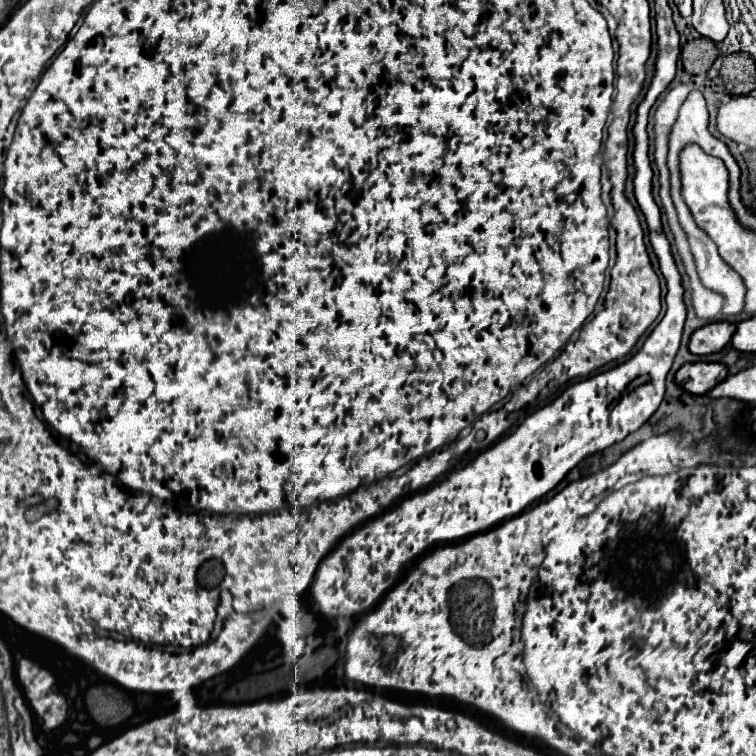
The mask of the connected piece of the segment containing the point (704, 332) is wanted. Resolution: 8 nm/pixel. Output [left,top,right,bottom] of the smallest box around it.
[689,320,737,356]

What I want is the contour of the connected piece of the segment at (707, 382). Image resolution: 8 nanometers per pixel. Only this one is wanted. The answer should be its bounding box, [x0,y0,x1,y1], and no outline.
[675,362,729,394]

